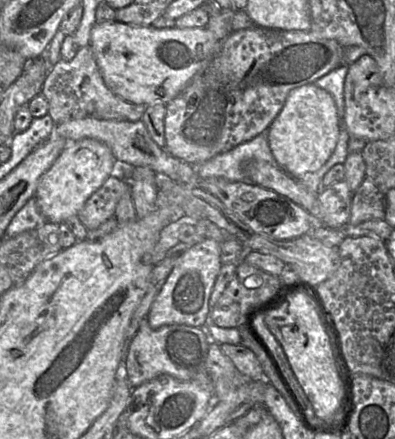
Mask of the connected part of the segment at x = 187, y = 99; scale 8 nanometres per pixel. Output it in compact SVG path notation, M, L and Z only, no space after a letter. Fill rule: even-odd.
M253 26L231 33L221 41L219 51L191 79L173 100L166 104L165 150L192 165L252 140L266 132L282 110L289 93L311 84L343 65L344 47L337 41L321 38L310 31L285 31Z

